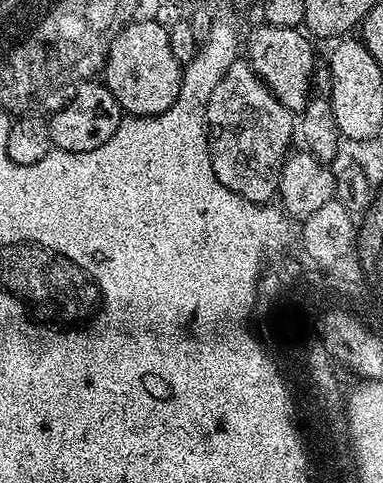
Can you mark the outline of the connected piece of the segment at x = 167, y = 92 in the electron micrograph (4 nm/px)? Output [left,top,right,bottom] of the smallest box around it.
[104,18,183,116]

